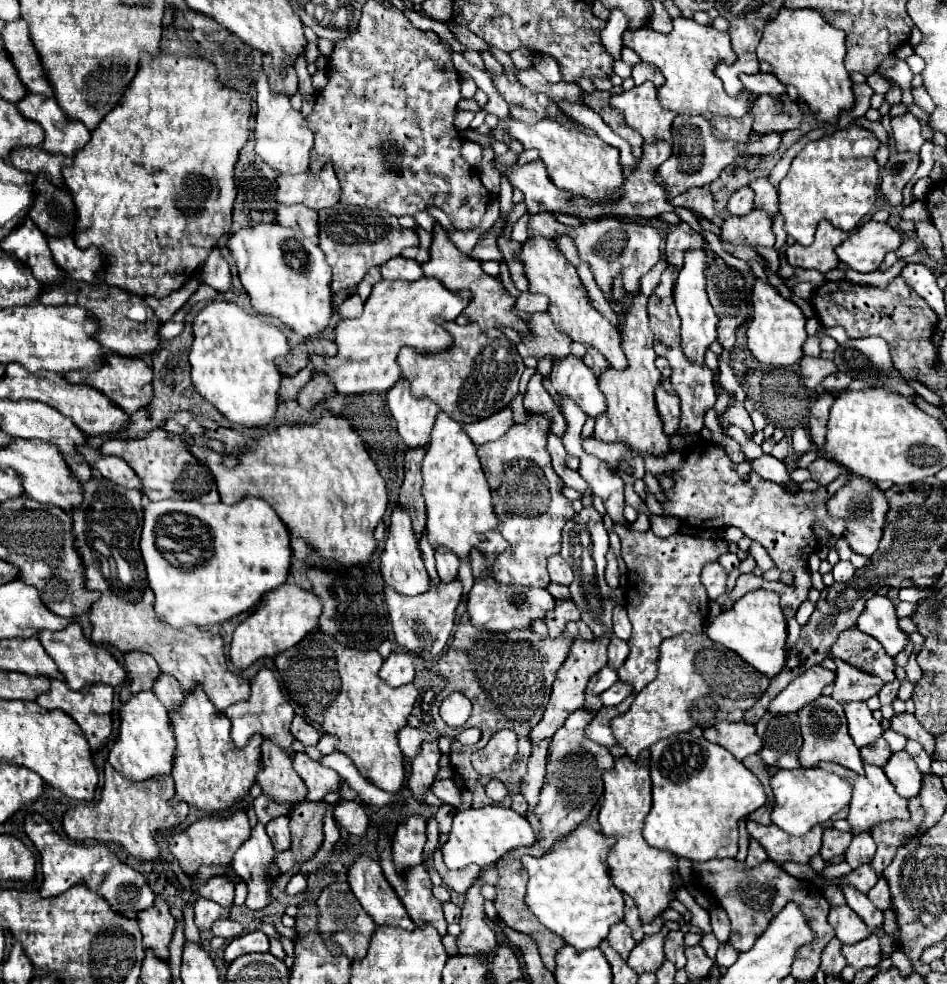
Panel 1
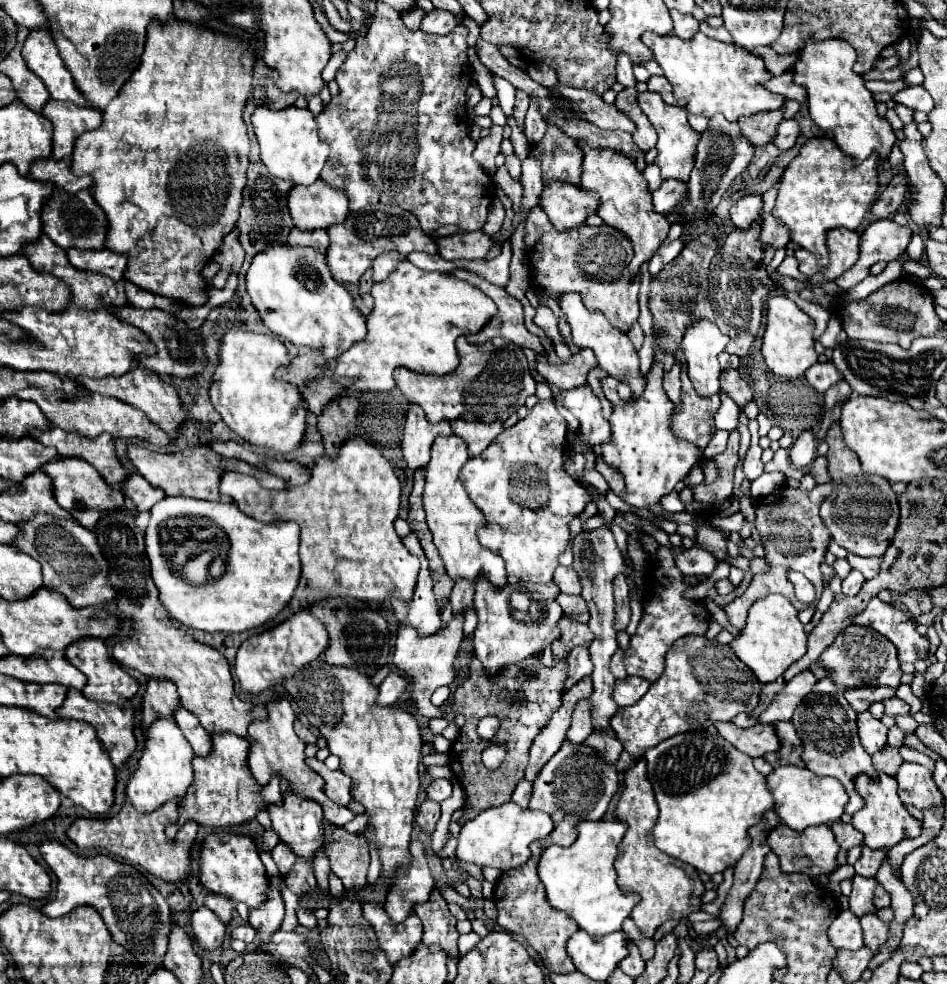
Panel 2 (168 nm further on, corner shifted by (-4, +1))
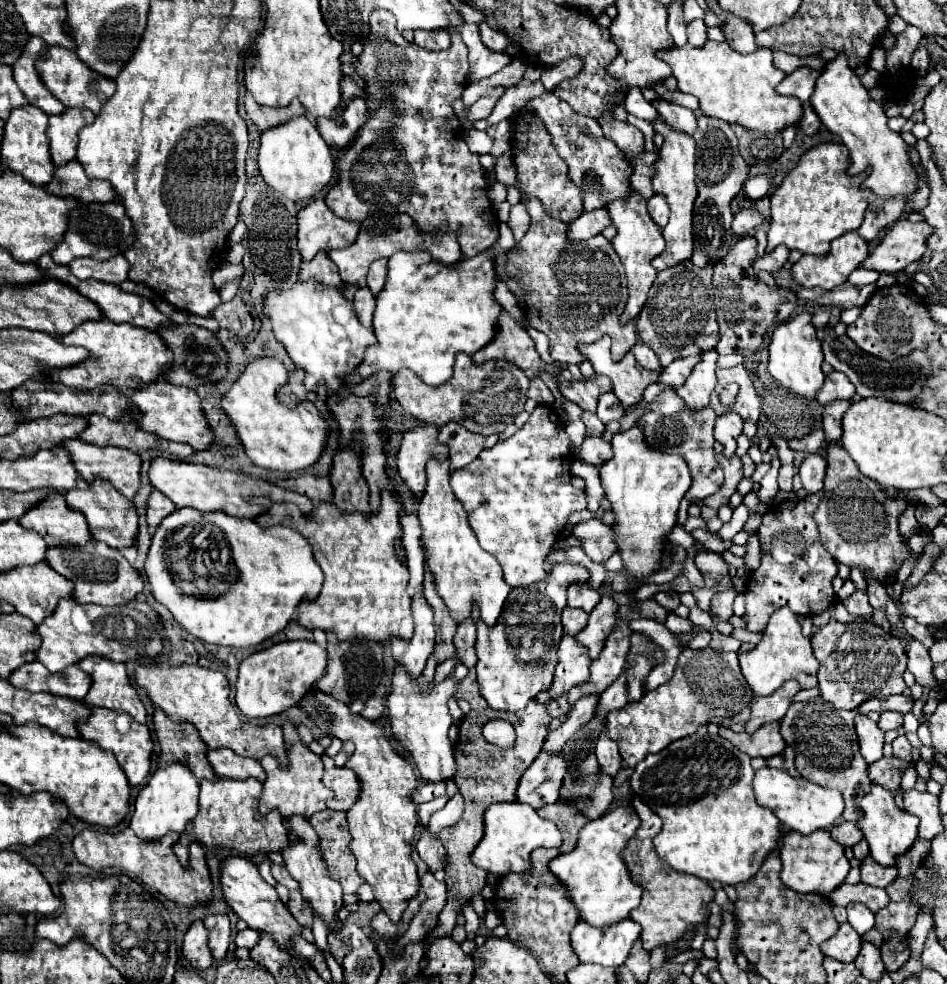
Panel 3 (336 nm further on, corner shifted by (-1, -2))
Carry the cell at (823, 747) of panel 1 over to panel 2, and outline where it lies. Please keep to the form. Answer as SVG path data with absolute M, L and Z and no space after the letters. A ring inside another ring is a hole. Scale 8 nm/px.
M808 693L802 703L798 705L798 709L794 711L792 723L802 739L804 745L804 753L802 759L806 763L806 767L810 771L814 771L816 775L828 775L828 777L836 777L848 791L850 801L846 805L846 813L854 815L862 805L862 797L854 791L854 777L858 773L866 773L866 775L876 775L876 769L872 767L872 759L870 755L864 751L864 747L860 745L858 739L858 727L856 727L856 711L850 707L850 703L844 699L842 693Z

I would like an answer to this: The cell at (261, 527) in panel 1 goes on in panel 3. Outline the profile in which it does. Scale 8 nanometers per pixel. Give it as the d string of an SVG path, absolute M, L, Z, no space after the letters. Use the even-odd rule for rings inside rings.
M179 508L177 512L173 512L173 514L169 516L169 518L165 518L165 520L161 522L161 526L157 528L157 532L155 532L155 536L153 536L153 542L151 542L151 550L149 550L149 554L147 554L147 562L145 562L145 572L147 572L147 578L149 578L149 584L151 584L151 590L153 590L153 596L157 598L157 602L161 602L163 606L167 606L167 608L171 610L171 614L173 614L173 618L175 618L175 620L177 620L177 622L179 622L179 624L181 624L181 626L183 626L183 628L185 628L185 630L187 630L189 634L193 634L195 638L199 638L199 640L203 640L203 642L209 642L209 644L217 644L217 646L233 646L233 648L249 648L249 646L257 646L257 644L261 644L263 640L267 640L267 638L271 638L271 636L275 636L275 634L279 634L279 632L281 632L281 630L283 630L283 628L285 628L285 626L289 624L289 620L293 618L293 614L295 614L295 610L297 610L297 606L299 606L299 604L301 604L303 600L313 600L313 598L317 596L317 592L321 592L321 584L323 584L323 570L321 570L321 568L319 568L319 564L315 562L315 558L313 558L313 552L311 552L311 546L309 546L309 544L305 542L305 538L301 538L301 534L297 534L297 532L295 532L293 528L289 528L289 526L269 526L269 528L263 528L263 526L259 526L259 524L257 524L255 520L249 520L249 518L235 518L235 516L229 516L229 514L221 514L221 512L211 512L211 514L201 514L201 512L197 512L197 510L191 510L191 508ZM165 534L173 534L173 536L171 536L171 538L167 540L167 548L165 548L165 558L161 558L161 542L165 542ZM205 538L211 538L211 554L221 554L221 556L217 558L217 562L227 562L227 564L221 564L221 566L225 566L225 568L223 568L221 572L223 572L223 576L227 574L227 576L225 576L225 582L227 582L227 584L219 584L219 586L223 586L223 588L227 588L229 592L225 594L225 590L203 590L203 596L201 596L201 594L199 594L199 596L181 594L181 590L179 589L177 583L174 582L175 568L173 568L173 564L171 564L171 560L167 560L167 554L177 554L175 550L179 550L179 546L185 546L185 544L187 544L187 546L203 546L203 540L205 540Z

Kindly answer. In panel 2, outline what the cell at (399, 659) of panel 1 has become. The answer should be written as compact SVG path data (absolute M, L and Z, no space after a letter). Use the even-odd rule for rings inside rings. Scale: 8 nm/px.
M390 673L382 685L380 685L380 695L378 695L378 703L380 705L392 705L398 701L398 697L406 691L408 687L408 679L402 677L400 673Z

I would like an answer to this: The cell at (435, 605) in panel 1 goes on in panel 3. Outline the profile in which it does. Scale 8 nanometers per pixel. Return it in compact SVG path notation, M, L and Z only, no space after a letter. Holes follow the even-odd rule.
M395 666L391 694L387 696L387 708L395 740L413 758L419 776L425 782L447 782L455 776L453 744L449 740L451 714L447 710L449 698L455 694L455 680L447 678L441 684L429 684L423 692L417 690L417 680L411 680L401 666Z

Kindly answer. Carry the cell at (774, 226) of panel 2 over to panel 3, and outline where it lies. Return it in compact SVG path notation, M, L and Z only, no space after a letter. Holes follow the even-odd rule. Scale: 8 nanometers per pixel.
M777 246L771 254L765 254L765 256L757 258L755 268L765 270L765 272L777 272L777 270L783 268L787 258L789 258L789 250L785 250L785 246Z

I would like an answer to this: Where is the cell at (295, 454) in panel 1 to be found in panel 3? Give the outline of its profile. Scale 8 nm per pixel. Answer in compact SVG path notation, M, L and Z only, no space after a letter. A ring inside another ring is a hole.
M393 494L381 496L379 514L343 514L335 504L317 502L313 516L293 516L287 522L311 546L313 556L325 572L321 594L313 602L303 602L297 624L307 630L337 634L339 642L365 638L387 642L393 636L409 640L413 636L411 598L407 594L409 570L395 558L393 540L401 532L399 504Z

